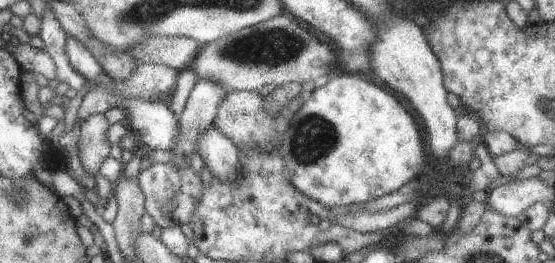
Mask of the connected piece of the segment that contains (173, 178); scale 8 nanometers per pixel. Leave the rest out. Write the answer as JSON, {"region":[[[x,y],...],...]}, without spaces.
{"region":[[[151,164],[146,170],[141,170],[138,186],[145,198],[143,214],[149,214],[154,219],[156,226],[161,230],[180,227],[182,224],[190,224],[192,210],[198,204],[200,192],[202,192],[202,180],[194,172],[191,166],[176,168],[172,164]]]}

